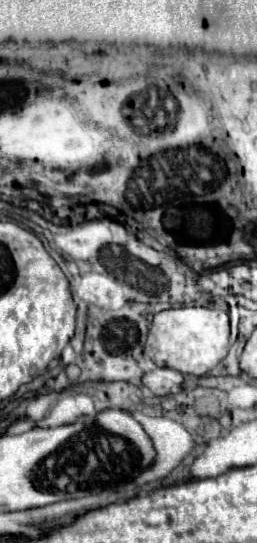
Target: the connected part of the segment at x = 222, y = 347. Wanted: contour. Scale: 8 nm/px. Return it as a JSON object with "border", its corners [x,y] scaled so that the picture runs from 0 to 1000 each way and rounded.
{"border":[[[700,565],[599,580],[560,650],[615,672],[661,676],[732,691],[802,691],[825,683],[895,643],[895,591],[879,573],[809,565]]]}

